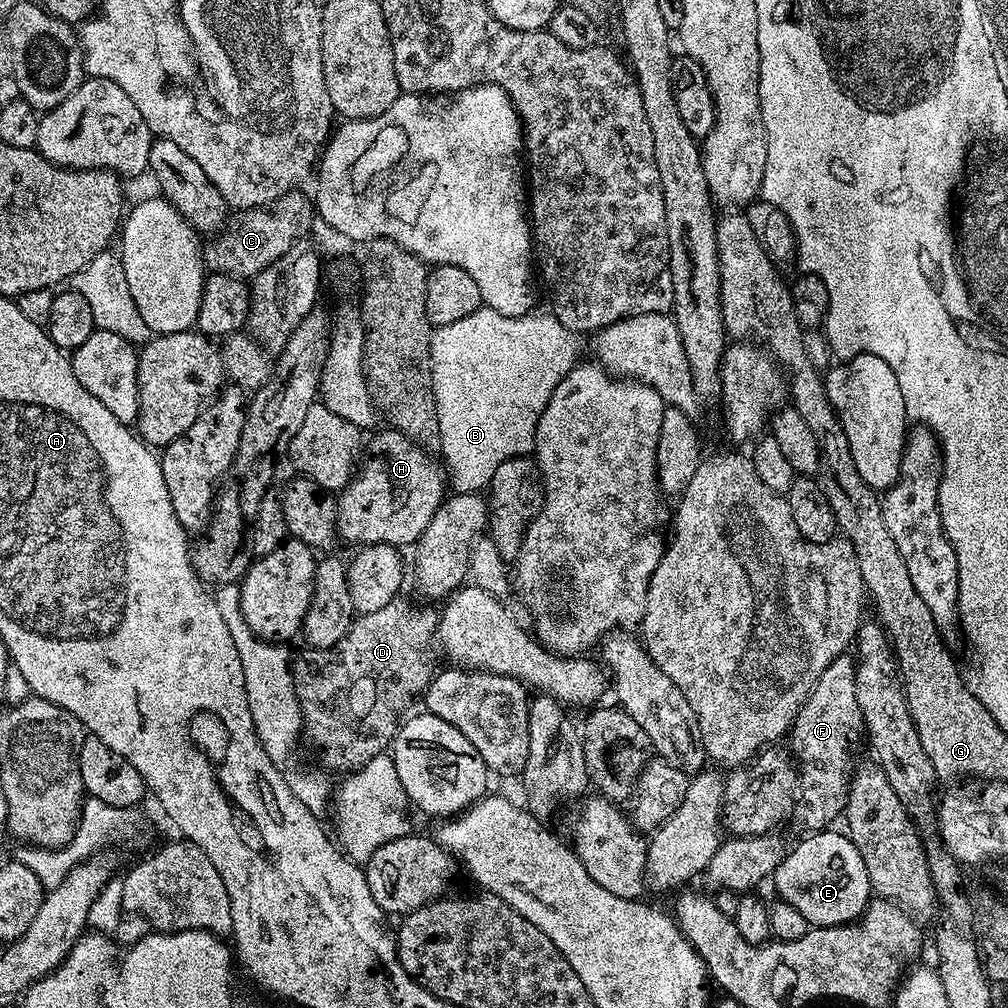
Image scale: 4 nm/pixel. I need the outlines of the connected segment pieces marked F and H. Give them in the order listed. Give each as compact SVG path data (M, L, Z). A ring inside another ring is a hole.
M845 654L834 658L798 710L790 729L791 755L798 765L803 788L794 812L808 830L824 830L831 820L840 820L848 805L848 785L852 783L852 728L859 729L864 719L856 697L856 660Z
M389 427L383 431L377 431L372 440L372 457L359 465L346 487L339 489L336 531L341 541L349 540L360 546L412 546L446 498L446 472L428 457L431 455L425 449L406 438L406 434Z

